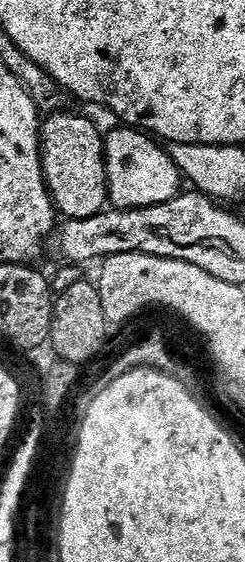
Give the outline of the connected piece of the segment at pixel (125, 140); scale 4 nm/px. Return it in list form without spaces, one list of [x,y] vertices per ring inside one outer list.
[[[125,125],[119,128],[119,131],[107,134],[104,139],[109,206],[119,211],[131,211],[137,207],[164,205],[175,199],[183,190],[184,178],[165,146],[141,130]]]

